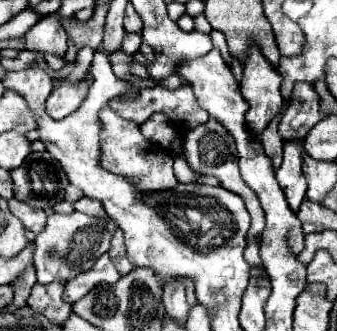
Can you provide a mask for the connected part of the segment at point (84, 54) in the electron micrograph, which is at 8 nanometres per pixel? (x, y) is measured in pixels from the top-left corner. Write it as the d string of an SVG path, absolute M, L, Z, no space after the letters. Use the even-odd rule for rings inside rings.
M89 46L81 48L77 52L77 66L75 66L73 74L69 78L65 78L65 80L81 80L81 76L85 76L85 68L91 66L91 60L93 60L93 50Z

